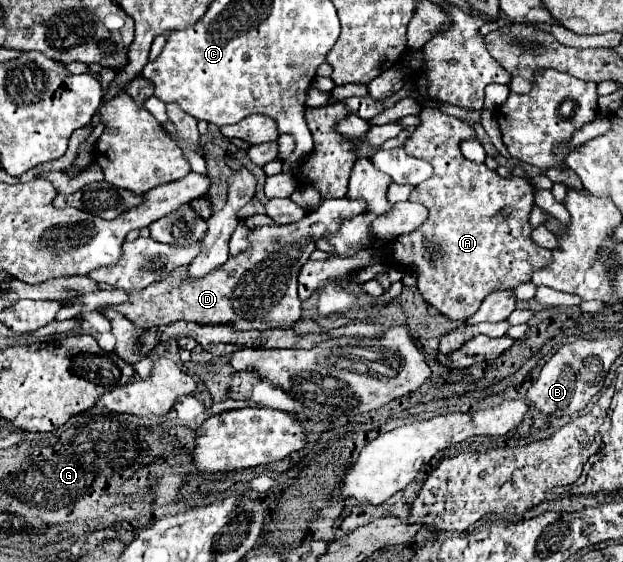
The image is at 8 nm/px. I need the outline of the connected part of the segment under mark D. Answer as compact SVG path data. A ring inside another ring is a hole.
M327 199L321 207L311 211L305 219L291 225L265 225L253 229L253 249L249 253L239 253L237 257L229 257L229 261L213 273L205 277L187 277L183 271L171 273L165 281L155 281L147 289L129 293L129 301L125 305L111 305L105 309L113 309L127 317L141 329L151 329L159 325L169 325L175 321L193 321L199 325L229 325L235 331L267 331L267 329L291 329L301 317L301 299L297 295L297 275L301 267L309 261L309 255L317 249L317 241L329 233L329 229L337 229L341 221L349 217L357 217L357 213L365 213L365 201L349 201L343 199Z

